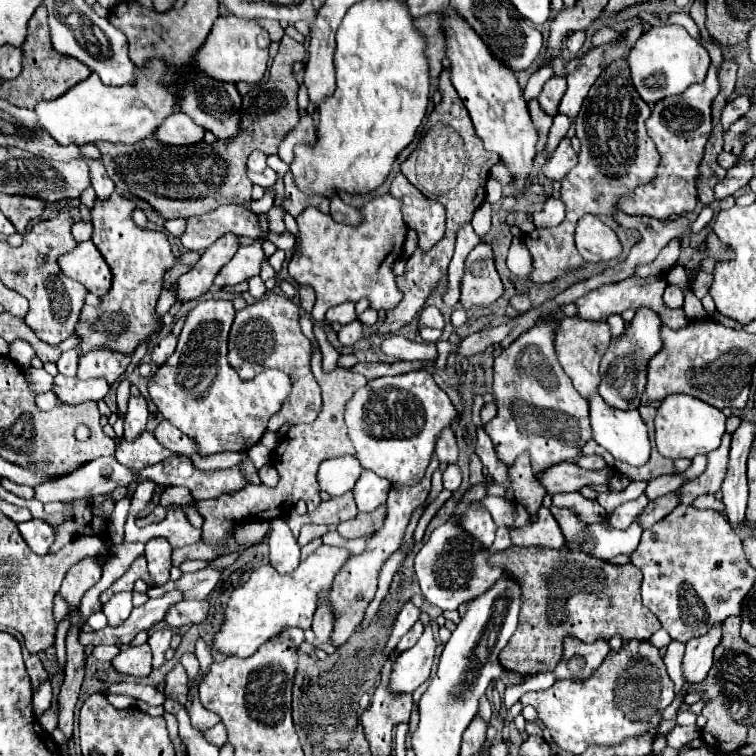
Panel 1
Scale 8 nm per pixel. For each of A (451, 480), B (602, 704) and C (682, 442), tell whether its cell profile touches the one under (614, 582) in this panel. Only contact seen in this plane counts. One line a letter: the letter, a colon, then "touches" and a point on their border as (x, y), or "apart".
A: apart
B: touches (636, 639)
C: apart

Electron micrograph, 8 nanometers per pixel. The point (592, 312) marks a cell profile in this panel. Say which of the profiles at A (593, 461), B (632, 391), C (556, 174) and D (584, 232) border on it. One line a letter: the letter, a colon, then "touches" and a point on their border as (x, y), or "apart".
A: apart
B: touches (653, 310)
C: apart
D: apart

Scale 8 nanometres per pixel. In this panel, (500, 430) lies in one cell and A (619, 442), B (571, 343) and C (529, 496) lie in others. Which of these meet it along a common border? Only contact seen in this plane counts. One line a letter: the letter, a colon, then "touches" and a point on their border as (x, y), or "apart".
A: touches (589, 419)
B: touches (562, 366)
C: touches (529, 458)

